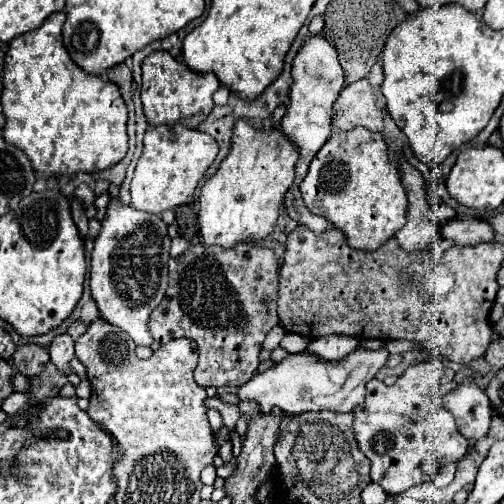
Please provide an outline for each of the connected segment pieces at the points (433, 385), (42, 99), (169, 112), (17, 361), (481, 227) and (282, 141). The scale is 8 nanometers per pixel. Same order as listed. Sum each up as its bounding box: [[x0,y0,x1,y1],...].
[[354,360,468,494],[2,12,128,178],[140,52,220,128],[12,344,50,378],[442,218,494,246],[198,120,296,248]]

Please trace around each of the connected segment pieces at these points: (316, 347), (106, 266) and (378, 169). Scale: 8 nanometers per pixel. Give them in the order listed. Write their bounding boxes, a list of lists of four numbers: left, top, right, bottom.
[[308,334,358,360],[90,200,170,344],[300,128,406,252]]

